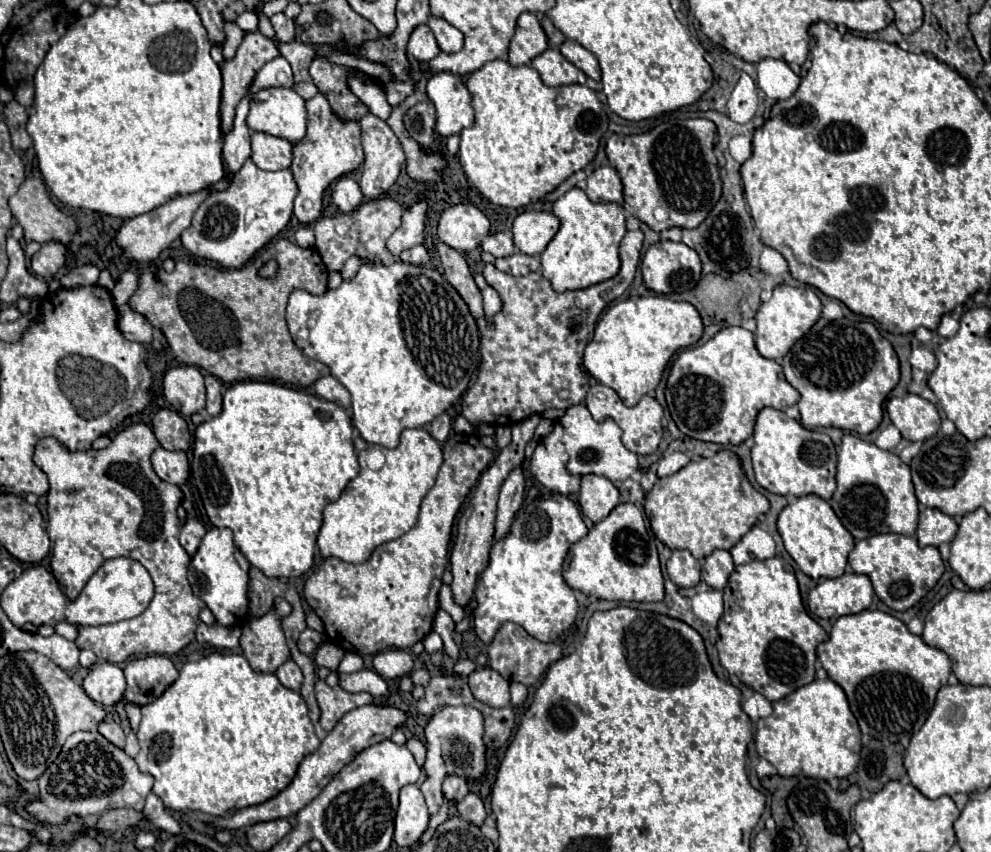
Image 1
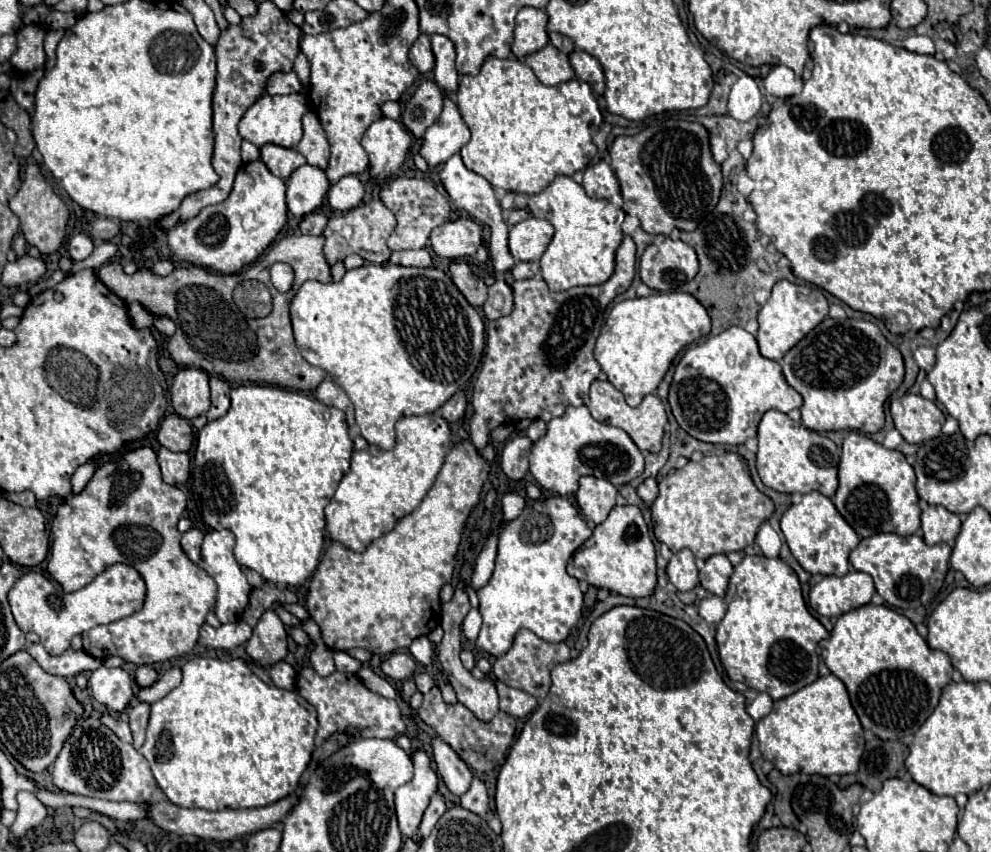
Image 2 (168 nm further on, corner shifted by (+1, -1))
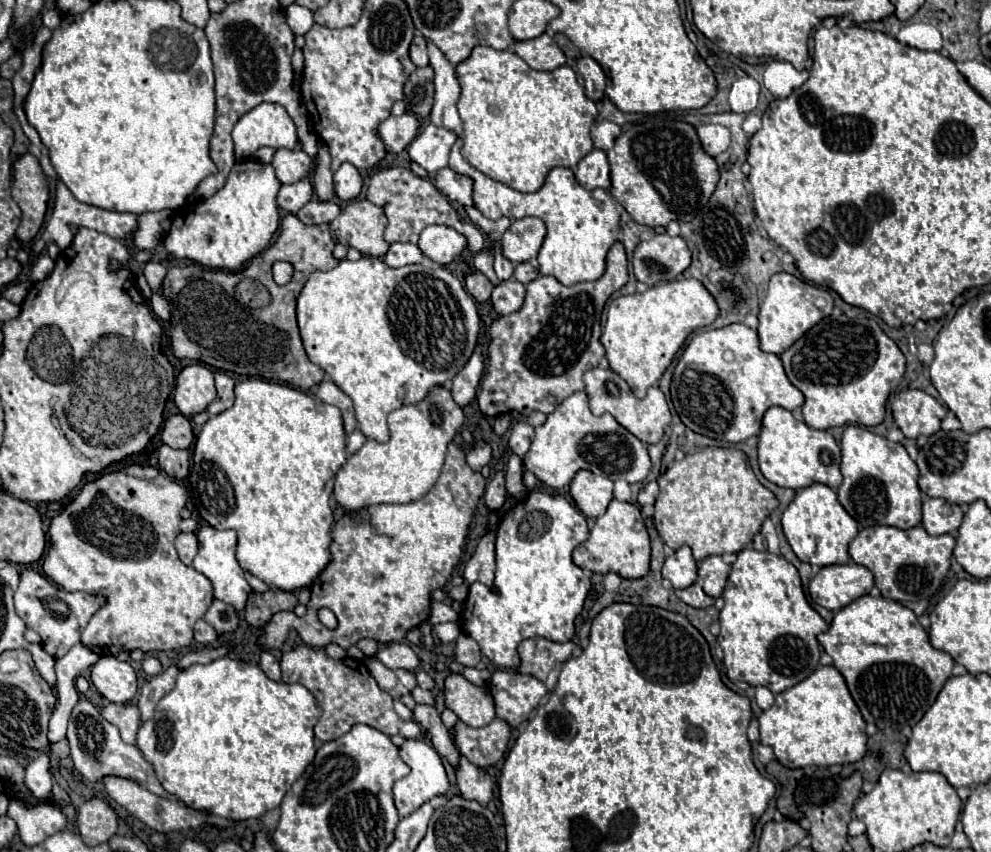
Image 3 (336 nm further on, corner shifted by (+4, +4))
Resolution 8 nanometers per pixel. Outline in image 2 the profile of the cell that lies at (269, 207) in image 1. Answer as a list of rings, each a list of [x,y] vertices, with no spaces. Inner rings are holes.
[[[263,161],[241,165],[233,191],[225,201],[205,207],[197,217],[181,221],[167,233],[171,251],[197,267],[209,267],[217,273],[237,273],[253,263],[287,223],[285,191],[285,181],[275,177]]]

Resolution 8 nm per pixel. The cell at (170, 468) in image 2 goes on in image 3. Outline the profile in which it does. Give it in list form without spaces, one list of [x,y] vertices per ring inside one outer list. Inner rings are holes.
[[[162,444],[158,450],[158,462],[160,462],[160,468],[176,480],[182,480],[190,468],[188,450],[174,450],[166,444]]]

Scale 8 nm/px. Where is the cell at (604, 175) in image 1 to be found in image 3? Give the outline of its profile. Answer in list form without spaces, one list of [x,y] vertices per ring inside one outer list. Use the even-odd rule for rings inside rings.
[[[592,150],[588,156],[584,156],[578,164],[578,172],[576,172],[578,182],[588,188],[610,188],[610,166],[608,166],[608,158],[602,150]]]

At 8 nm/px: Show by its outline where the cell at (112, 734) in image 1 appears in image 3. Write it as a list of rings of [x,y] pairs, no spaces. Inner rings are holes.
[[[108,704],[102,708],[102,716],[118,726],[122,740],[128,744],[136,742],[136,732],[140,728],[140,714],[136,712],[134,704]]]

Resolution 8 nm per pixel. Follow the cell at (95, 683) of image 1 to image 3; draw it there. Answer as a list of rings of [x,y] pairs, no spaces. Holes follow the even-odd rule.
[[[100,656],[90,670],[90,678],[96,690],[114,704],[130,702],[138,690],[134,668],[114,656]]]

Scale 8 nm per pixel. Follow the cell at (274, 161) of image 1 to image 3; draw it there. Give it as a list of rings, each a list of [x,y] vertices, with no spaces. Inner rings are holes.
[[[278,148],[274,152],[272,166],[276,170],[276,178],[282,180],[282,184],[292,184],[292,182],[308,176],[308,172],[312,168],[312,158],[300,148],[296,148],[296,150]]]

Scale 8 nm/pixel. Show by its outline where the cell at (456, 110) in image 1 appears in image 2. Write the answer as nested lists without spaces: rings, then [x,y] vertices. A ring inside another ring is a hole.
[[[445,97],[443,113],[437,119],[437,123],[425,131],[419,155],[427,161],[429,167],[439,167],[451,155],[459,153],[467,141],[469,129],[463,123],[457,105],[449,97]]]

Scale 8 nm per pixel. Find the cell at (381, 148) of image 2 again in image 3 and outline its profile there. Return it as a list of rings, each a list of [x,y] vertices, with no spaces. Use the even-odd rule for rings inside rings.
[[[406,112],[404,116],[388,116],[380,126],[378,126],[378,136],[384,142],[386,152],[390,154],[400,154],[408,148],[412,138],[418,134],[418,118]]]

